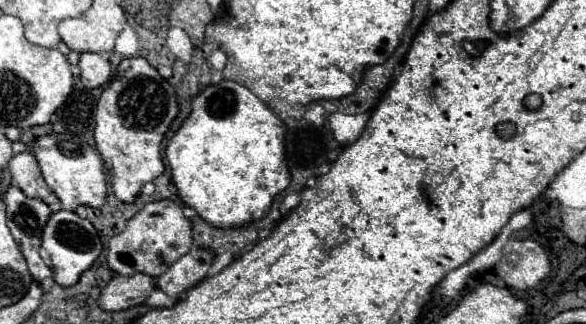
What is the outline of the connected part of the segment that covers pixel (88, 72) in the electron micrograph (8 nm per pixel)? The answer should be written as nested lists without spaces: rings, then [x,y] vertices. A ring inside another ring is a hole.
[[[95,52],[81,54],[79,68],[81,68],[81,82],[87,89],[94,89],[105,84],[111,76],[109,60],[105,60],[101,54],[95,54]]]

